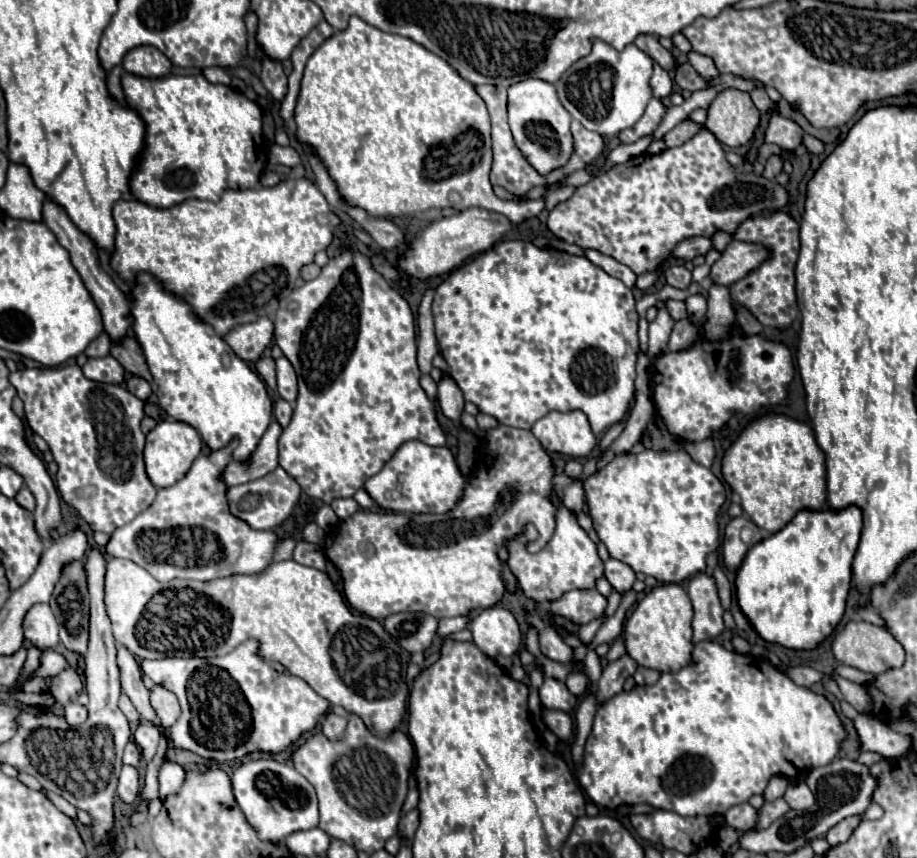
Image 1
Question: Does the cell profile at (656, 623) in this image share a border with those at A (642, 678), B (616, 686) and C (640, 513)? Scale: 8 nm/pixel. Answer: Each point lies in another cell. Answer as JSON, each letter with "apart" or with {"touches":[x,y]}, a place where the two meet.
{"A":{"touches":[650,668]},"B":{"touches":[632,658]},"C":{"touches":[690,602]}}

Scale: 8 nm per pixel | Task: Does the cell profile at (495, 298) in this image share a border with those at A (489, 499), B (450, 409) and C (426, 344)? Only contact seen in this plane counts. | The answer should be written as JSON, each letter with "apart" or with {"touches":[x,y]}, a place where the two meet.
{"A":{"touches":[515,426]},"B":{"touches":[457,386]},"C":{"touches":[433,321]}}

